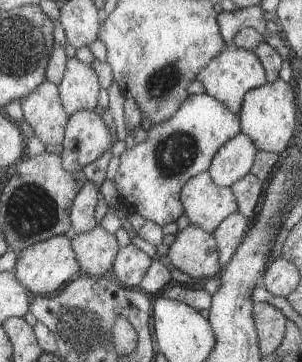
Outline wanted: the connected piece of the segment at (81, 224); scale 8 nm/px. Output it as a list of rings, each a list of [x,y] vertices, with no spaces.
[[[87,180],[82,191],[78,193],[70,212],[70,225],[75,233],[85,233],[99,225],[95,222],[94,211],[99,202],[100,191],[93,182]]]

